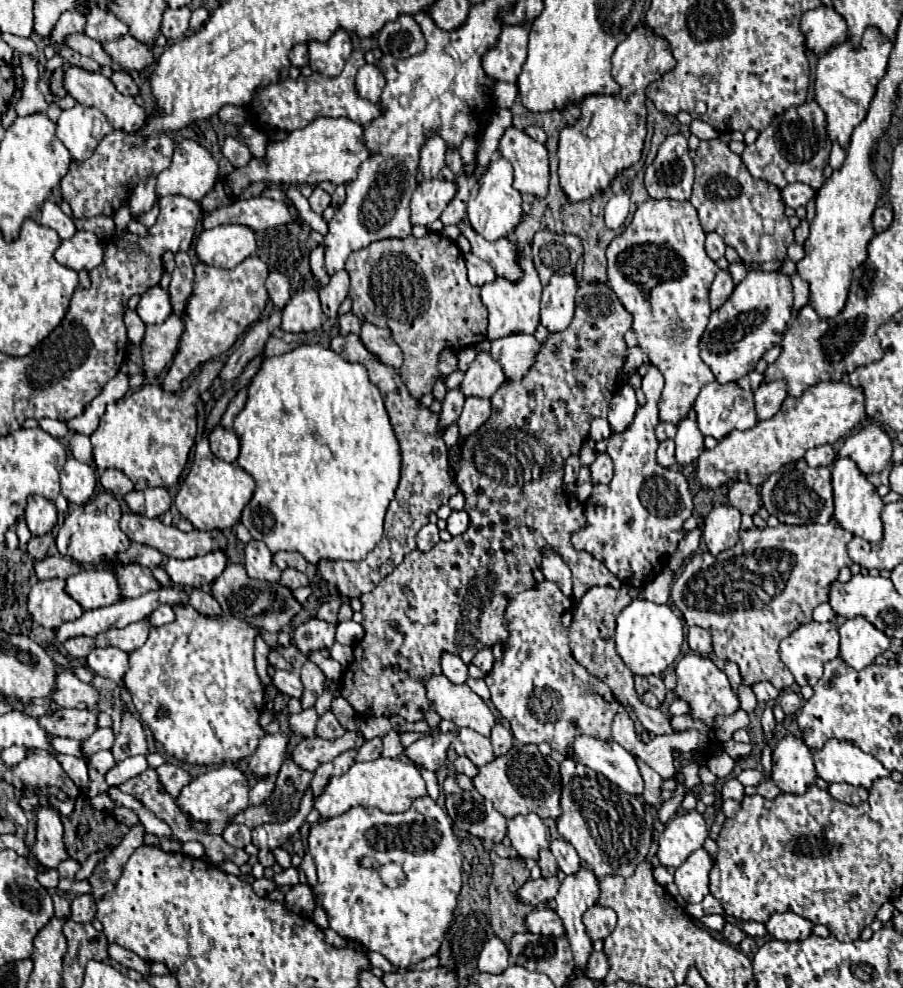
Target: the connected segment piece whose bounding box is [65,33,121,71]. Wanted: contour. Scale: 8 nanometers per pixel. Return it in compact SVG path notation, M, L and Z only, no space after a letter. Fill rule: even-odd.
M71 33L71 35L67 35L65 37L65 45L69 45L75 51L79 51L81 55L87 55L87 57L95 59L99 65L109 65L113 71L121 69L117 63L111 61L111 57L103 51L103 47L97 41L93 41L91 37L87 37L85 33Z

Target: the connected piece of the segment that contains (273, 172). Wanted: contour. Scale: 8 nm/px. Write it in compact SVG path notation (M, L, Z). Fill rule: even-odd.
M319 117L311 121L307 127L297 129L287 135L285 141L269 143L267 145L267 157L265 161L251 159L247 165L235 169L226 180L234 195L239 195L244 189L253 183L271 181L275 185L299 185L309 183L317 185L321 181L331 181L335 185L351 183L357 179L359 165L369 159L371 151L363 143L363 131L365 127L359 123L353 123L347 117Z

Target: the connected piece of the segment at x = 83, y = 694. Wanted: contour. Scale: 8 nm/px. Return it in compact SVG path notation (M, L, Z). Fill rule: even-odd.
M59 671L55 675L51 699L61 707L93 709L97 705L97 691L91 685L79 681L71 671Z

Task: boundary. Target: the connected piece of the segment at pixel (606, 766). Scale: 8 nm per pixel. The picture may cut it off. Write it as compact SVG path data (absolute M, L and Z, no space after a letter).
M577 737L573 743L571 759L595 769L597 773L603 773L629 795L643 795L645 791L645 781L639 773L635 757L619 743L605 743L593 737Z

